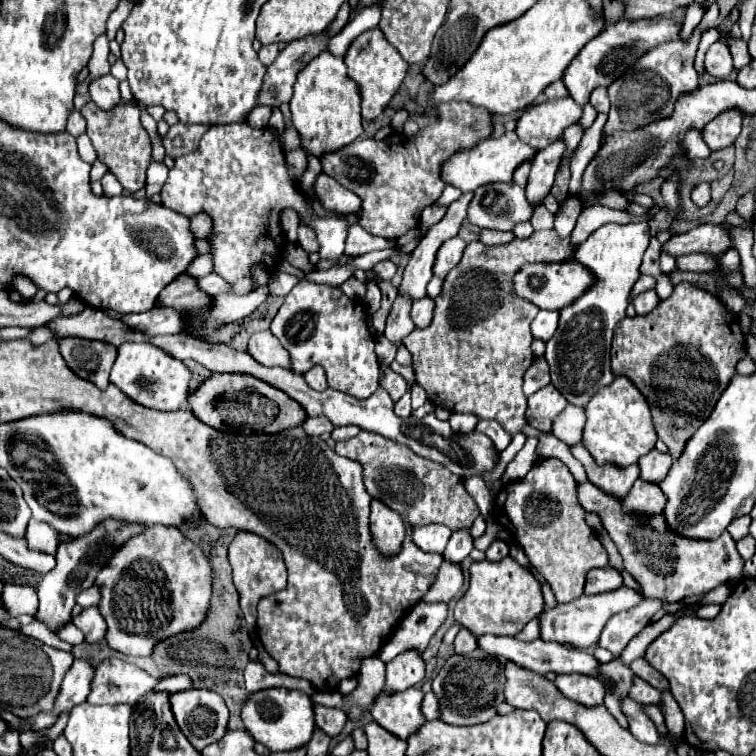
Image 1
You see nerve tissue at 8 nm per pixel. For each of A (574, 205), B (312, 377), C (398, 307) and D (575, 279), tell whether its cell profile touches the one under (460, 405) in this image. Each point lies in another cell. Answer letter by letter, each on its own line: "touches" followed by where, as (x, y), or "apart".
A: touches (559, 236)
B: apart
C: touches (407, 334)
D: touches (531, 263)

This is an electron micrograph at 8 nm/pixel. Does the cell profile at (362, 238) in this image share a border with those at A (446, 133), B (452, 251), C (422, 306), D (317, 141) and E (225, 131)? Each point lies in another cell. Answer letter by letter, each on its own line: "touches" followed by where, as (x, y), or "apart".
A: touches (373, 234)
B: apart
C: apart
D: apart
E: touches (346, 239)

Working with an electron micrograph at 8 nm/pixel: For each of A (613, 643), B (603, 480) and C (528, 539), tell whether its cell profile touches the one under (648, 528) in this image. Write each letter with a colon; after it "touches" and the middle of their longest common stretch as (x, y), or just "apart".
A: touches (656, 599)
B: touches (603, 490)
C: touches (578, 499)

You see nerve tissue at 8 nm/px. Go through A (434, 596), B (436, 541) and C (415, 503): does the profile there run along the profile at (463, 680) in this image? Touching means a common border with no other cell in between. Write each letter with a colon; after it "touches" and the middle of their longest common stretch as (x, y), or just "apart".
A: apart
B: apart
C: apart

